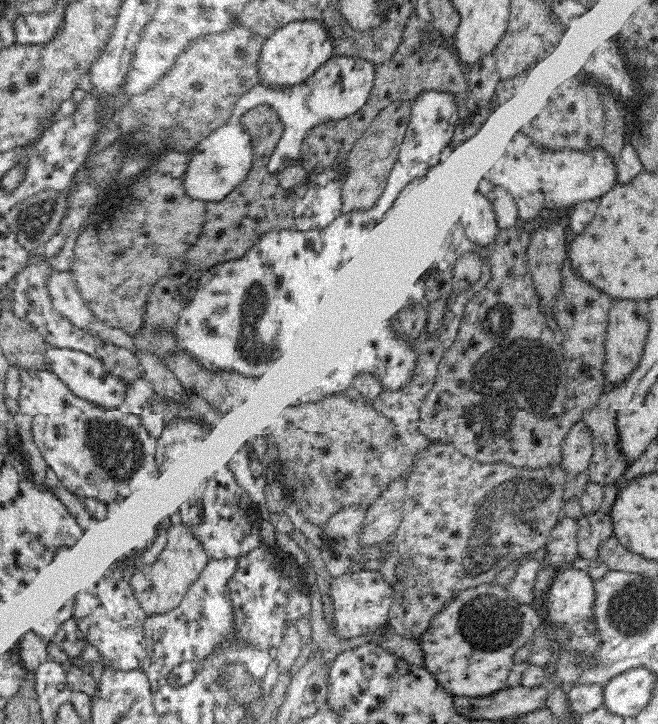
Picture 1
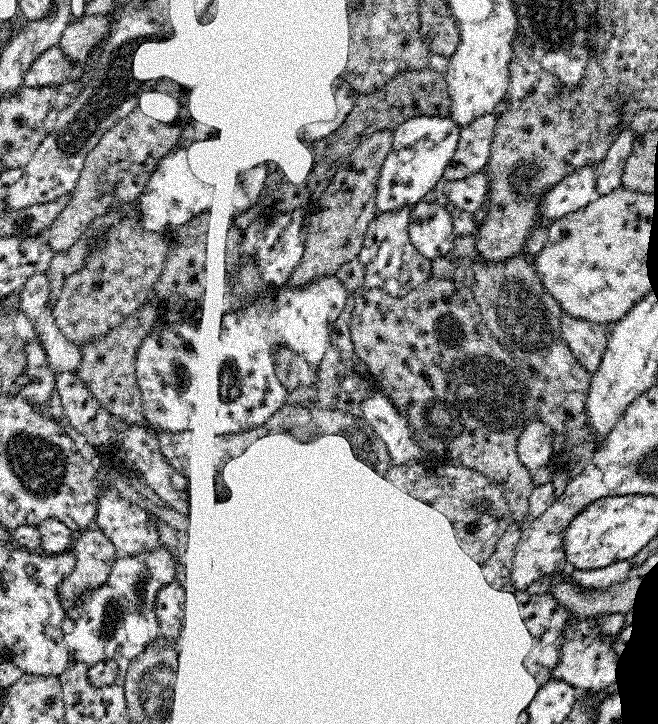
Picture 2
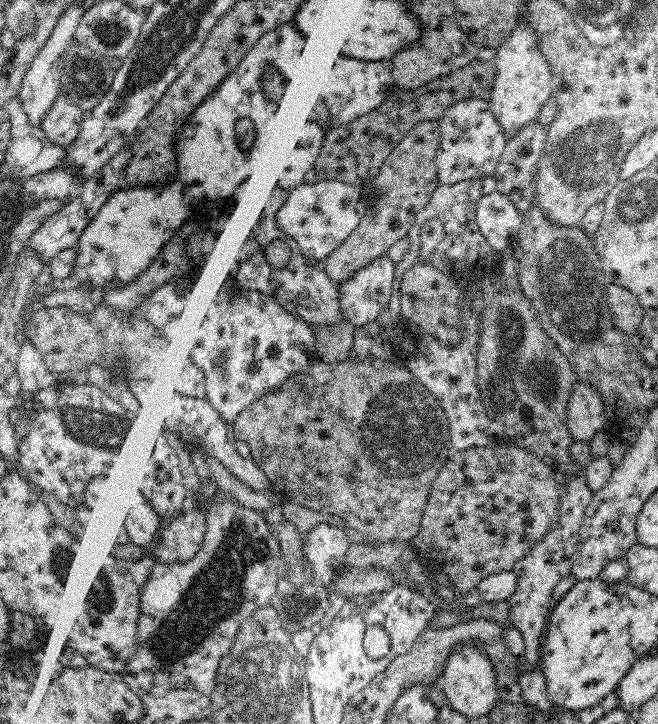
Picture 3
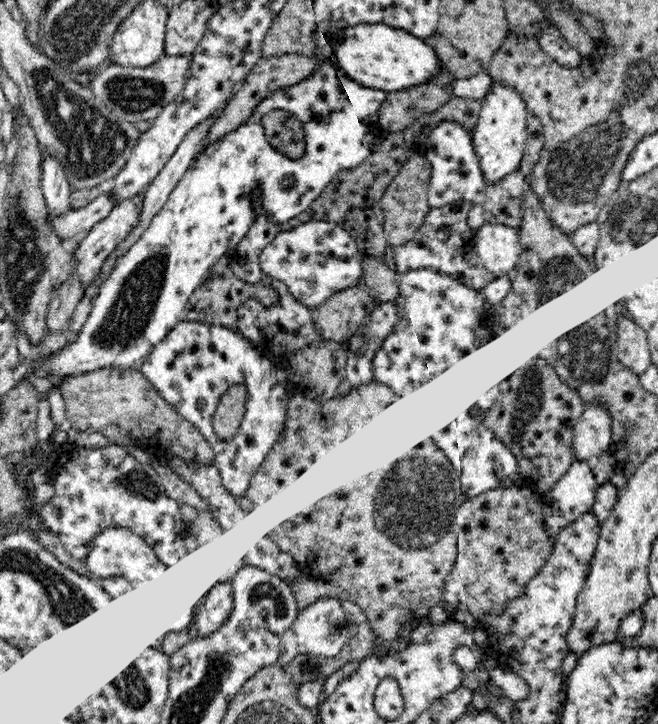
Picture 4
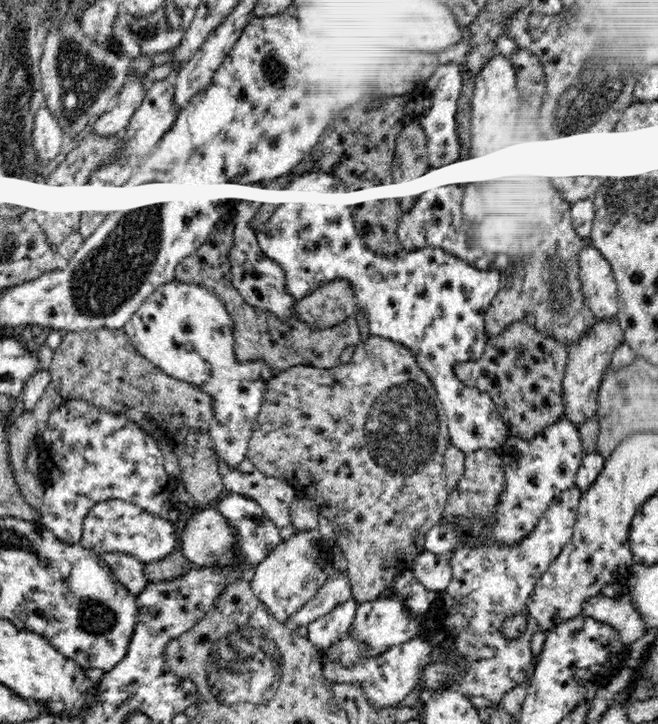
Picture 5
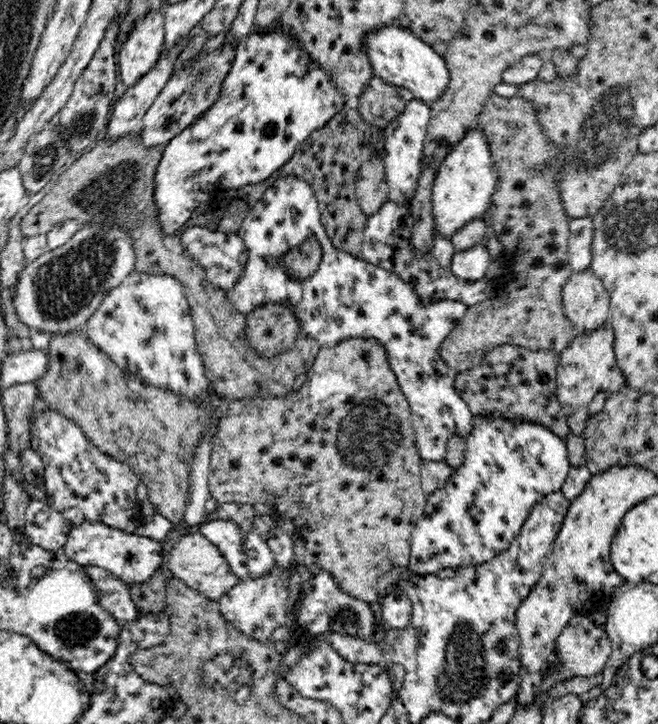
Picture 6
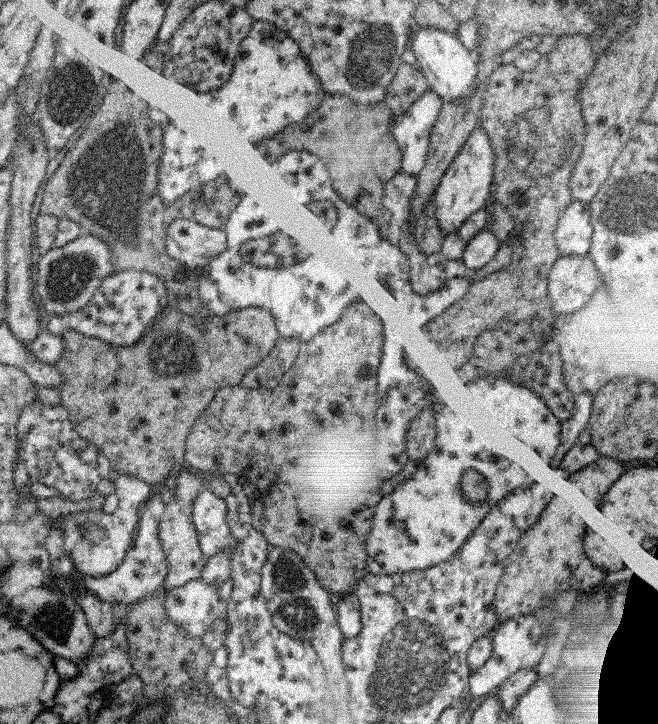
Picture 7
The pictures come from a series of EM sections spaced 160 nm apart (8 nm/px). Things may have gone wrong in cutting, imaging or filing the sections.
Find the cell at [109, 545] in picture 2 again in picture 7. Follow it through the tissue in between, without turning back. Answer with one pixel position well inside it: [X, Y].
[178, 534]

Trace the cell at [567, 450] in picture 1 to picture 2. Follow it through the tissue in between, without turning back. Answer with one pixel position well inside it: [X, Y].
[534, 447]

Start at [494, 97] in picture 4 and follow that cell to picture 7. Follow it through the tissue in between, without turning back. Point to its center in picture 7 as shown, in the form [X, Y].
[466, 185]

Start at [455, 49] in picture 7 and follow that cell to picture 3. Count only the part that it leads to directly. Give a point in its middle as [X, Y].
[372, 28]

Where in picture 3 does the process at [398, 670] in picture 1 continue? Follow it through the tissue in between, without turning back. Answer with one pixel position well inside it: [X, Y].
[414, 719]

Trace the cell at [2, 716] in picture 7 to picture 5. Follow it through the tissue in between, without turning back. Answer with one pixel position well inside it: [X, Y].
[27, 663]

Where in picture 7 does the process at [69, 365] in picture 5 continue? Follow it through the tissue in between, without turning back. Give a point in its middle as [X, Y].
[137, 404]

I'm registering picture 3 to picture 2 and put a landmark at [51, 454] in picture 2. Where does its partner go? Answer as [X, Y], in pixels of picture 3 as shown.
[113, 430]

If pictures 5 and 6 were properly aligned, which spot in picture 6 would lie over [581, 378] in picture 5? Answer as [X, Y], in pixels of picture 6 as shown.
[563, 399]

